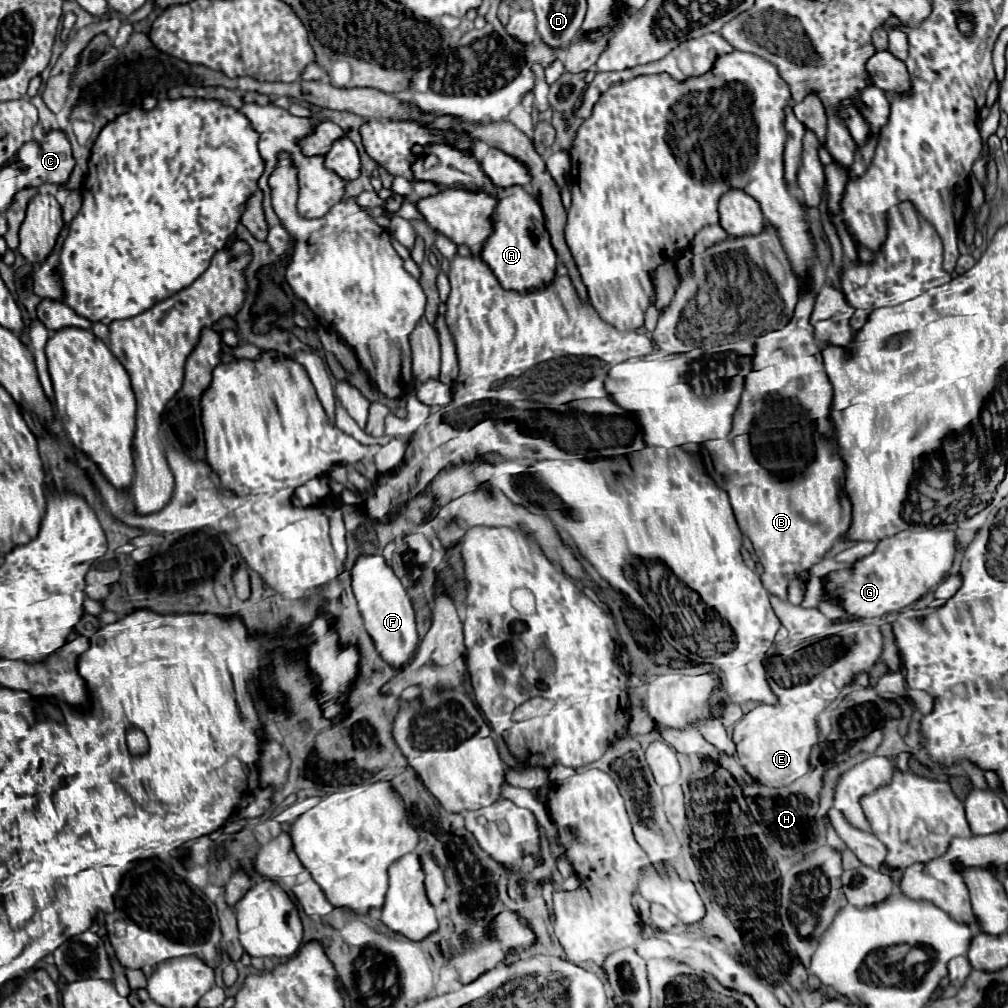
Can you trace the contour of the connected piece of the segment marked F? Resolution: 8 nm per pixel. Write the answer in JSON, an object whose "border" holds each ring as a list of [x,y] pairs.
{"border":[[[360,556],[352,568],[352,590],[376,652],[392,670],[404,670],[418,654],[418,630],[414,608],[402,582],[382,556]]]}

